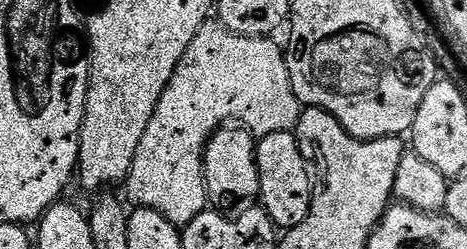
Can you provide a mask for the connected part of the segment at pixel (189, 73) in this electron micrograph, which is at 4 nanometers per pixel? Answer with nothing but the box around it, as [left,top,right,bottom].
[126,23,302,227]

